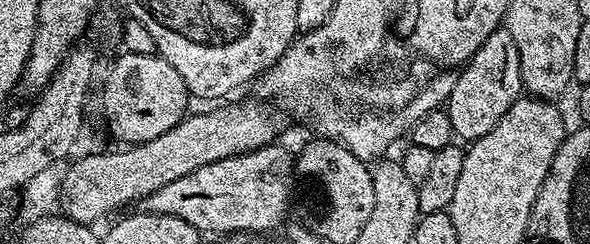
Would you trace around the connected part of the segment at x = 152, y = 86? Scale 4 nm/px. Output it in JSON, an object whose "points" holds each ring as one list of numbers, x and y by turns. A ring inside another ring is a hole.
{"points":[[121,53,121,58,104,74,104,83,100,86,100,114,108,125,108,130,120,144,135,144,154,140,162,132,170,132,189,113,190,95,182,76,159,54]]}

